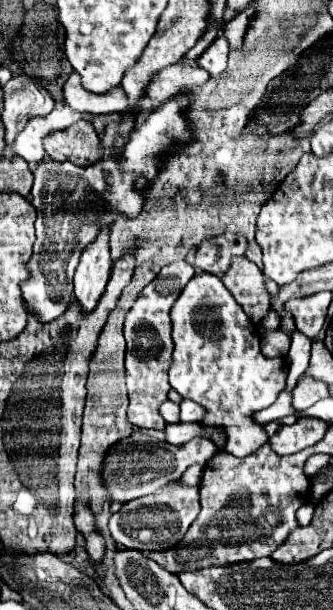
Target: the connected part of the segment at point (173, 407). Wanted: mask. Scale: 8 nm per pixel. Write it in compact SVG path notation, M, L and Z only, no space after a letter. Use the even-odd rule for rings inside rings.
M166 401L160 405L160 415L166 423L180 423L180 413L178 413L178 405L172 401Z

